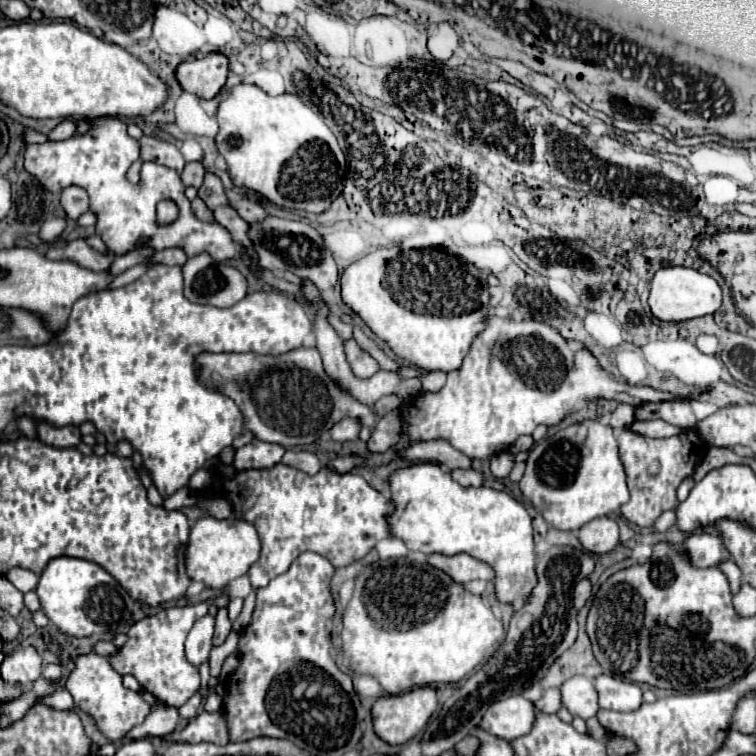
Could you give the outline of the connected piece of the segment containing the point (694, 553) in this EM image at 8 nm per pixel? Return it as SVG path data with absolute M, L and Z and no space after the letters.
M694 533L686 539L684 549L690 553L690 559L696 567L716 567L730 559L730 551L722 539L714 533Z

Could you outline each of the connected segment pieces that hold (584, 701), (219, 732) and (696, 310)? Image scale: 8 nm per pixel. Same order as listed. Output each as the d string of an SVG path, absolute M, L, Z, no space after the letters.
M572 677L562 687L562 703L564 707L582 719L594 717L598 713L598 693L594 691L594 681L586 677Z
M200 711L194 719L190 719L190 723L182 729L182 731L172 731L168 735L164 735L162 739L178 743L214 743L214 745L226 745L228 743L228 729L226 729L226 719L222 715L222 711L216 713L208 713L208 711Z
M688 267L658 269L650 283L650 309L660 321L686 321L694 317L712 315L722 303L722 289L710 275Z

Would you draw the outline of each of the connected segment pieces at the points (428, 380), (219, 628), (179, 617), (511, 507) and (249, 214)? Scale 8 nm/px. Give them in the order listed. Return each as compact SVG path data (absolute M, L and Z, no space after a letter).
M428 371L428 373L422 373L420 379L422 379L424 391L438 391L446 383L446 373L444 371Z
M222 607L222 609L218 609L218 615L216 615L216 631L214 631L212 643L214 645L222 645L230 631L232 631L232 623L228 619L228 611Z
M224 593L214 599L196 603L196 605L162 609L160 613L134 623L128 631L126 645L118 651L118 655L110 657L110 665L120 675L128 675L128 673L134 675L144 691L152 693L156 699L164 701L166 705L170 705L170 707L184 705L200 687L198 669L192 663L188 663L188 659L184 657L186 635L192 629L194 621L208 613L210 605L228 605L228 601L230 601L230 597Z
M418 463L412 467L396 469L390 475L390 501L394 511L386 517L390 523L390 535L404 541L404 545L412 551L420 553L442 553L442 555L456 555L468 553L480 561L486 561L496 571L496 597L502 603L518 603L520 599L528 597L532 587L536 585L536 553L534 553L534 539L532 539L532 525L528 511L512 499L504 491L496 491L490 487L462 487L456 483L442 465L436 463Z
M244 197L244 199L240 199L240 201L230 201L230 199L228 199L228 203L230 203L230 207L234 207L234 209L238 211L238 215L240 215L244 221L248 221L248 223L262 221L262 219L266 217L262 205L260 205L258 201L250 201L248 197Z

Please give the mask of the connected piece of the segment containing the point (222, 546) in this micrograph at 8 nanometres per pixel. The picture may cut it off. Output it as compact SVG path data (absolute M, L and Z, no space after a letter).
M206 515L190 527L190 539L184 551L184 565L190 579L202 581L210 589L224 589L232 579L246 575L258 557L260 539L254 525L240 519L220 521L212 515Z

